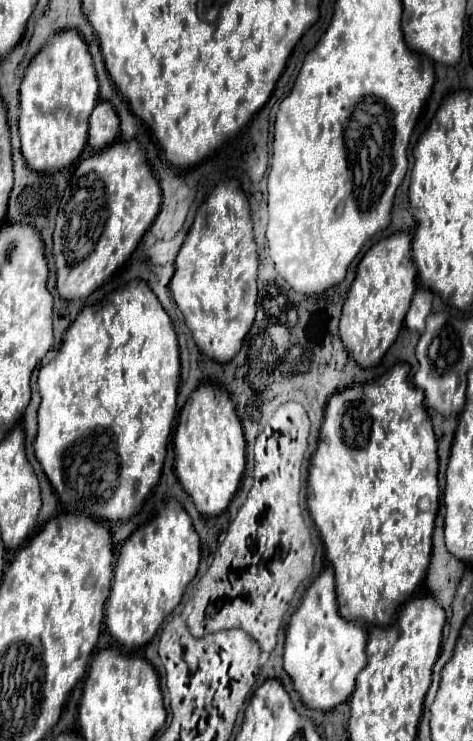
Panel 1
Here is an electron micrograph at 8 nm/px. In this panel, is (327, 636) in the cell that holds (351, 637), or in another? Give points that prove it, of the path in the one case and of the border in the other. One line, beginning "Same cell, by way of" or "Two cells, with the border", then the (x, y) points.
Same cell, by way of (334, 640)

